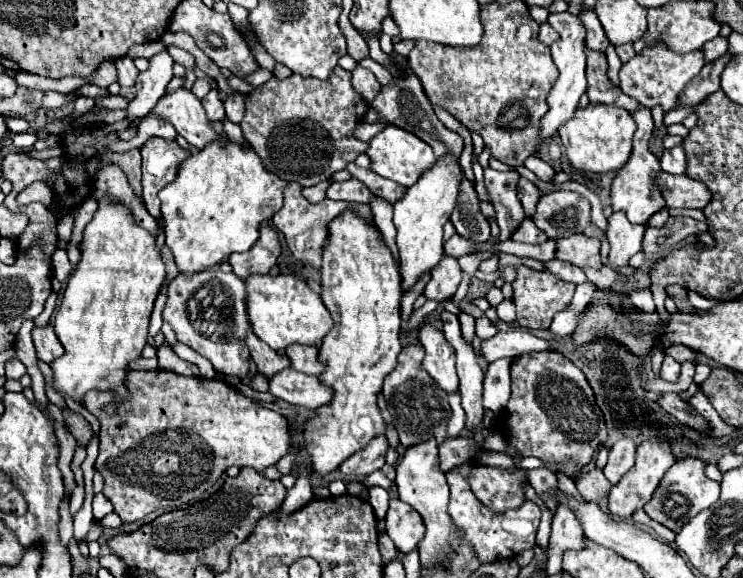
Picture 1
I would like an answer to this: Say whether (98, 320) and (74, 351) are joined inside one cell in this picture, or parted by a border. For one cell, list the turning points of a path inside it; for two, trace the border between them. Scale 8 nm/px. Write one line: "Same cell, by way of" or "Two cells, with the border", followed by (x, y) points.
Same cell, by way of (79, 350)

